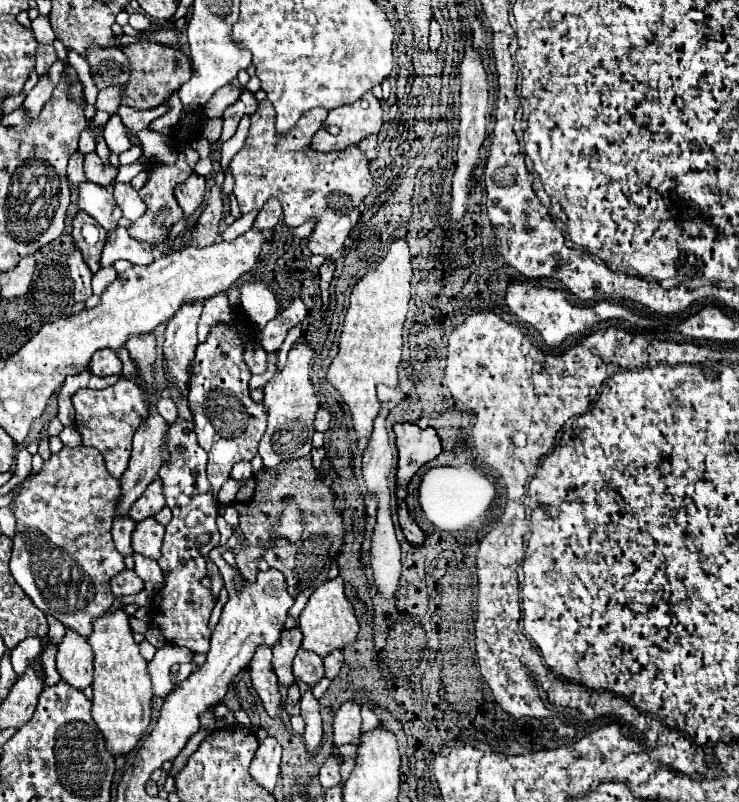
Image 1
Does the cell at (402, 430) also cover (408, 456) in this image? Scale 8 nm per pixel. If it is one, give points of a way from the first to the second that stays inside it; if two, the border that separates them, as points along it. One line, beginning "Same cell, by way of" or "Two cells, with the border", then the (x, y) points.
Same cell, by way of (404, 443)

